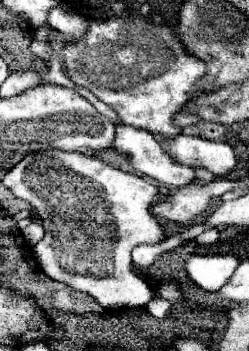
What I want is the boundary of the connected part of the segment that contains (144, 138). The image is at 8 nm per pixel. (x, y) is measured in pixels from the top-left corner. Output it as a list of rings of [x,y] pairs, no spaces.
[[[118,124],[114,150],[124,154],[138,172],[166,186],[184,186],[196,180],[194,170],[190,166],[172,162],[172,158],[162,150],[148,130],[136,130],[134,126]]]

